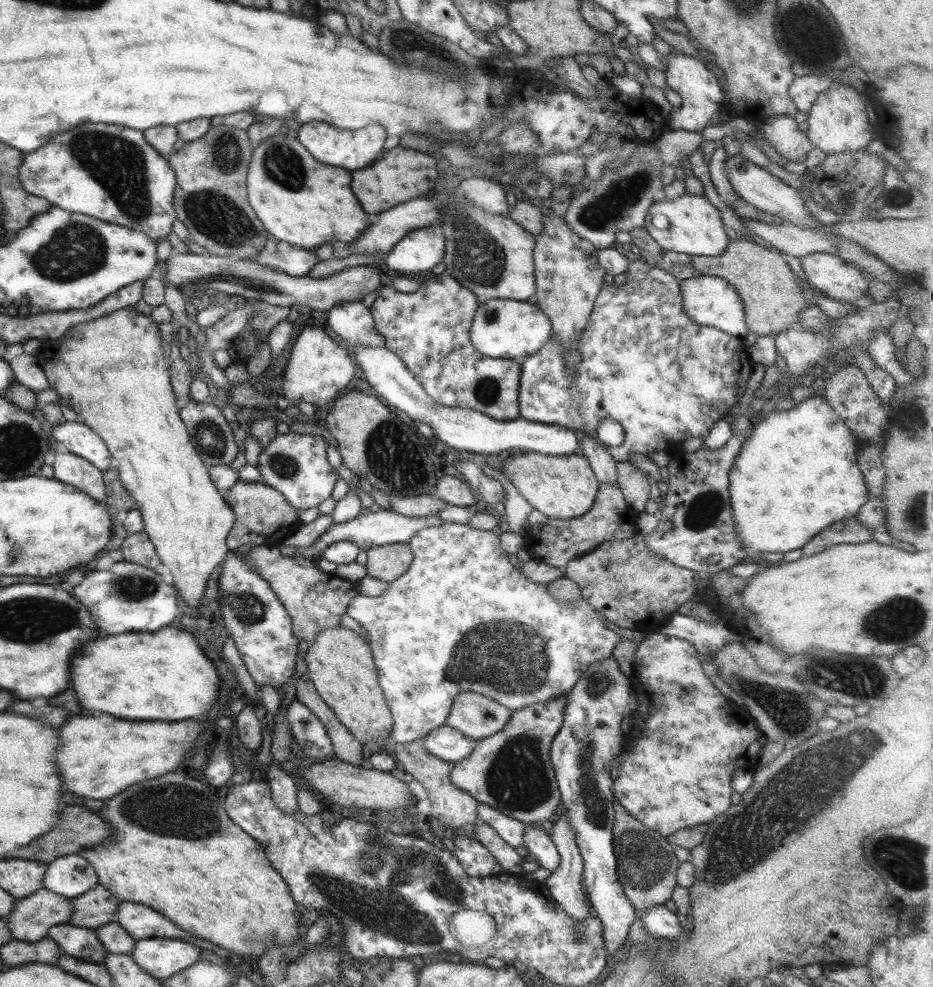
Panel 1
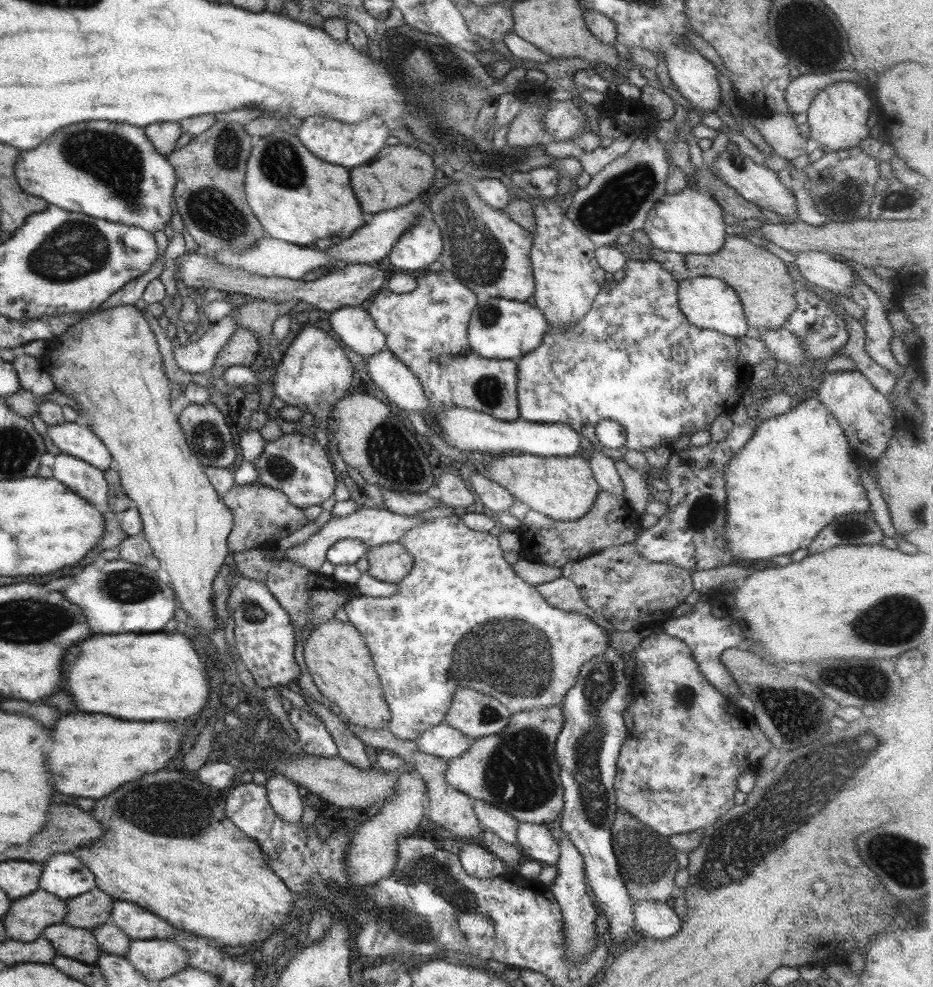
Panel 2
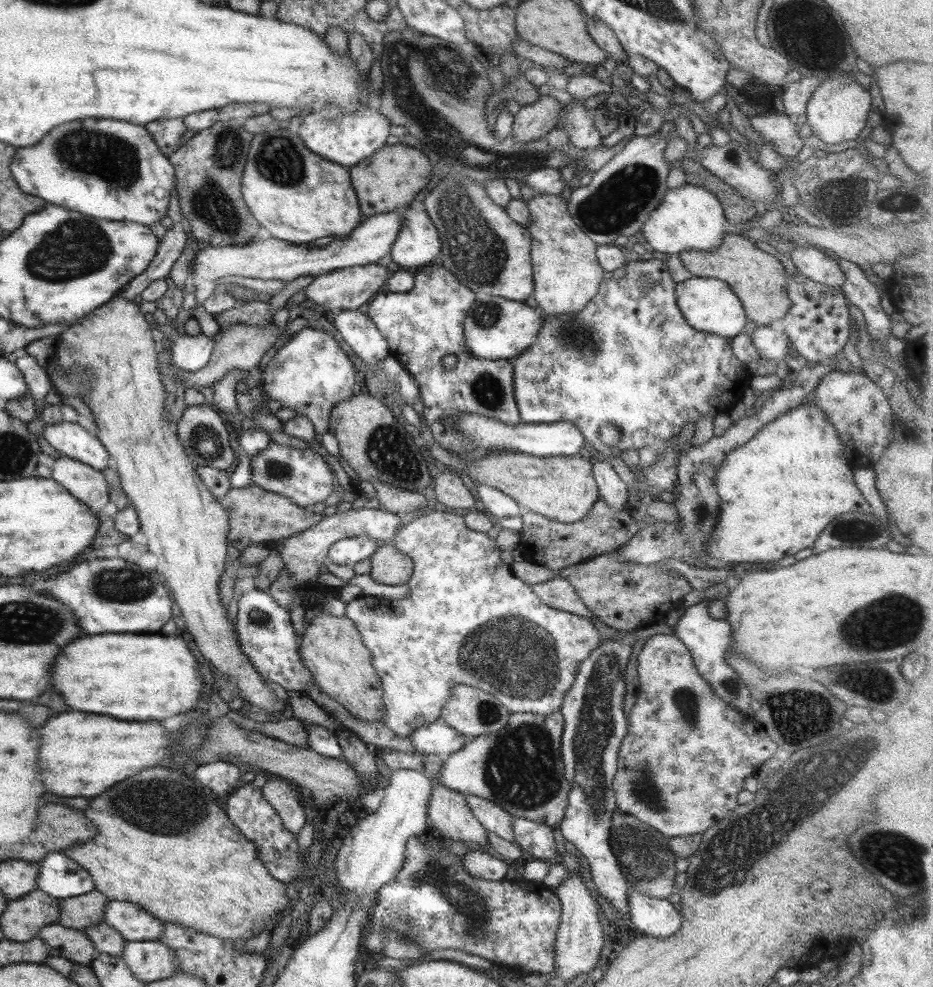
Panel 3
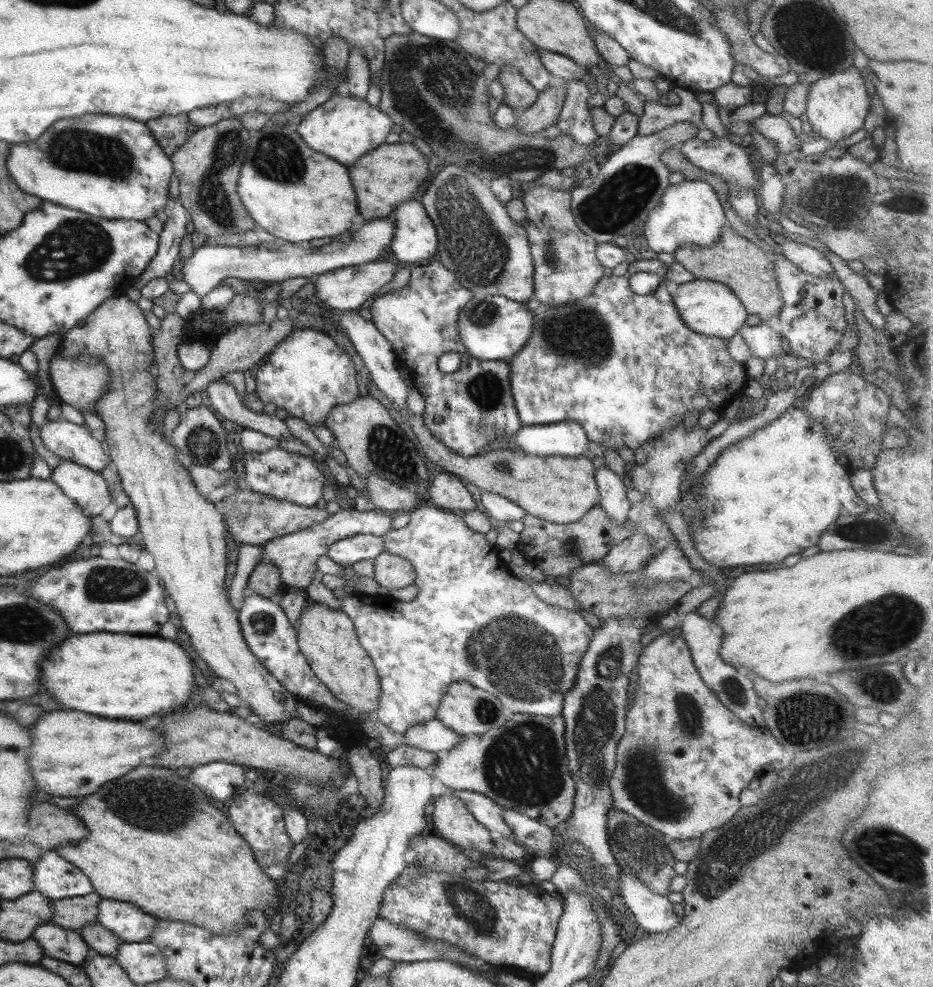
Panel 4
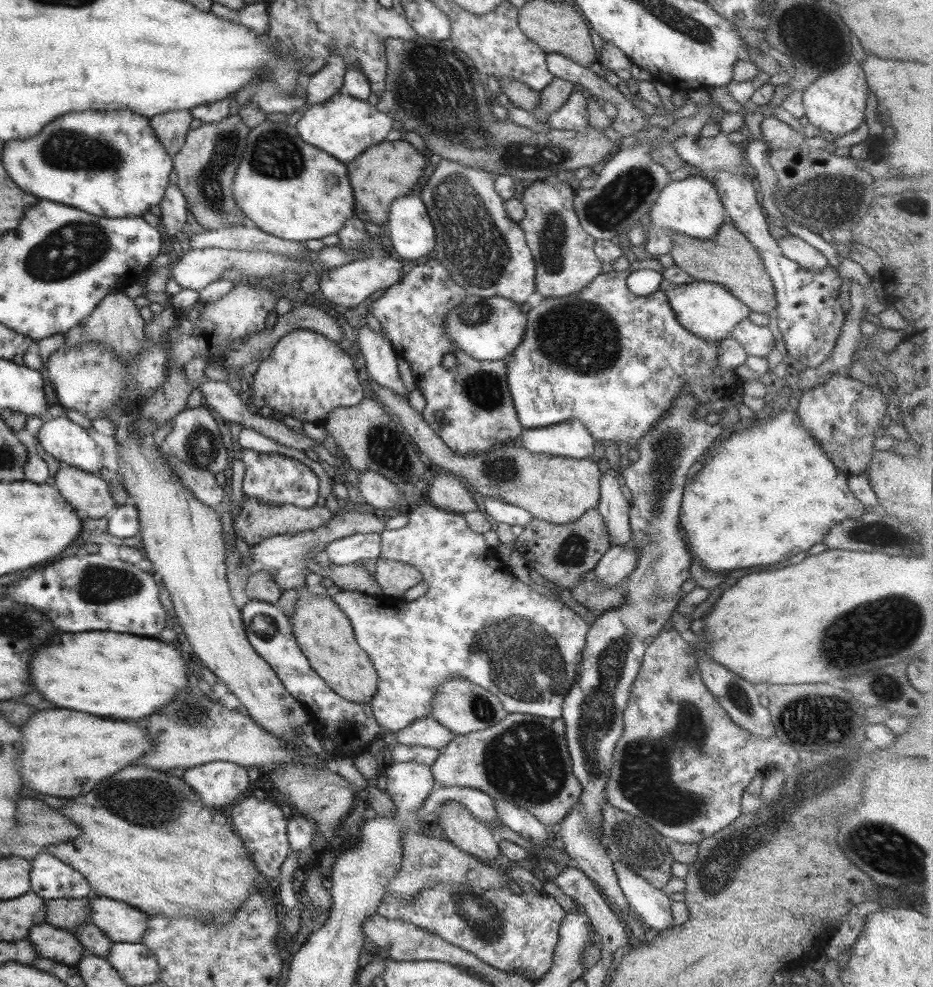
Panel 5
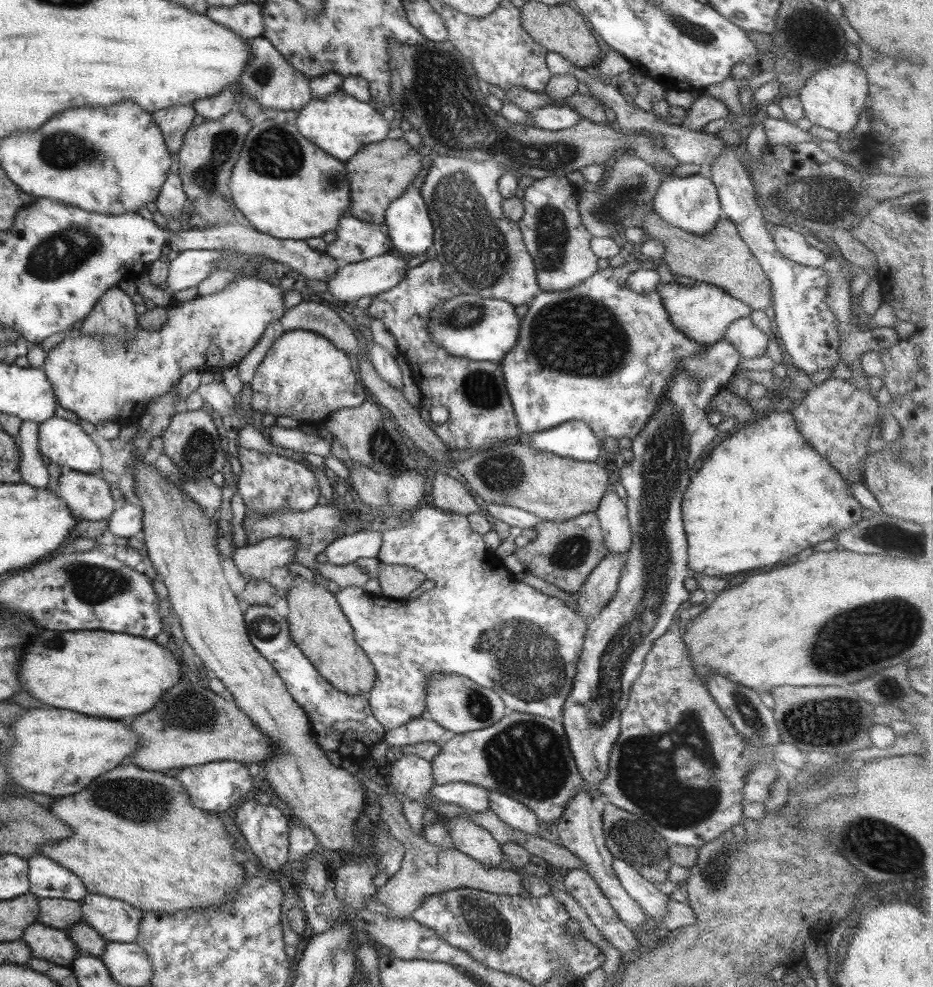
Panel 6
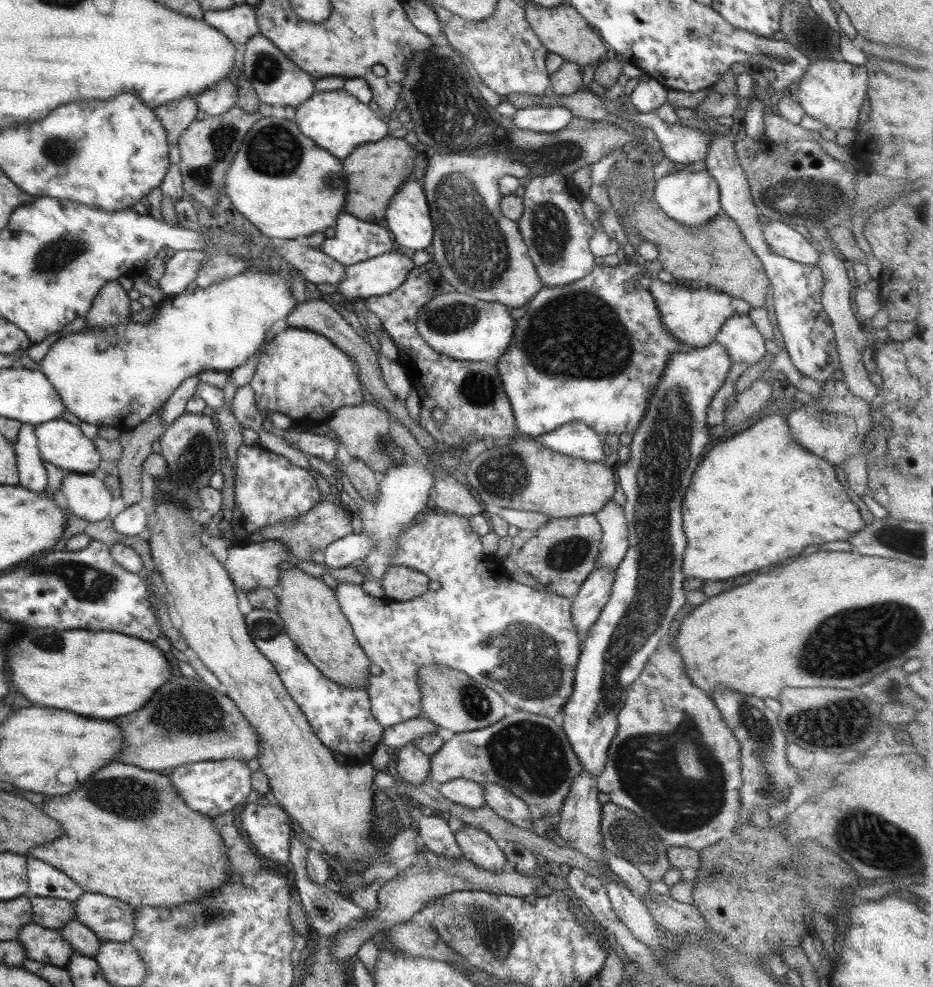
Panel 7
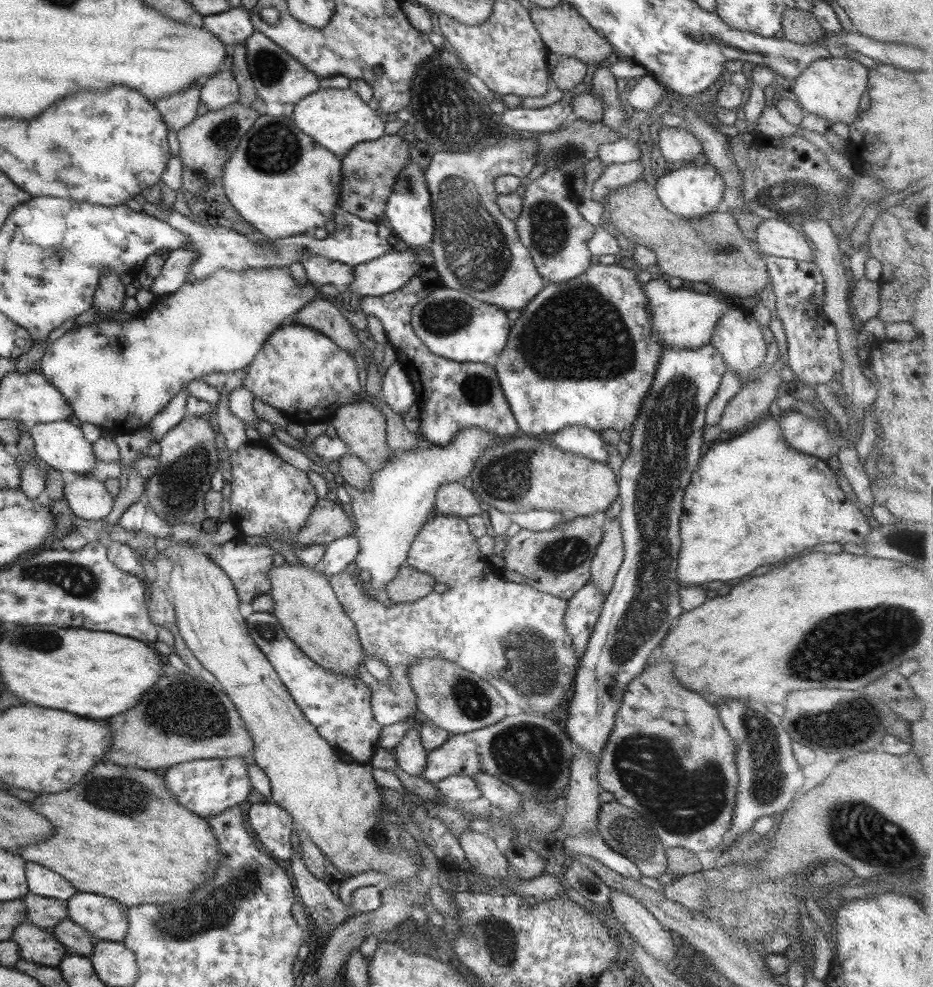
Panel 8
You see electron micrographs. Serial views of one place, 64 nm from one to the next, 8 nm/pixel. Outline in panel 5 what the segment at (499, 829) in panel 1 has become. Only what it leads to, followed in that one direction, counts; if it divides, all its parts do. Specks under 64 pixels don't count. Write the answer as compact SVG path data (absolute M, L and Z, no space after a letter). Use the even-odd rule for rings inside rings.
M447 786L446 789L432 792L426 803L416 811L420 821L424 820L427 814L438 812L444 802L458 802L465 806L479 821L495 822L501 824L496 803L486 792L468 788L467 786Z

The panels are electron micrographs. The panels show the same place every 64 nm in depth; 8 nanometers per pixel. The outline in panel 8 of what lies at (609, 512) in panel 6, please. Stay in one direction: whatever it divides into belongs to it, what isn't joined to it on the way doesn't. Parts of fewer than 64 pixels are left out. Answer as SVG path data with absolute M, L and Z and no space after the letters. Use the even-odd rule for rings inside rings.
M607 517L604 522L604 538L591 563L590 584L594 584L604 596L614 588L614 580L624 559L624 542L619 518Z

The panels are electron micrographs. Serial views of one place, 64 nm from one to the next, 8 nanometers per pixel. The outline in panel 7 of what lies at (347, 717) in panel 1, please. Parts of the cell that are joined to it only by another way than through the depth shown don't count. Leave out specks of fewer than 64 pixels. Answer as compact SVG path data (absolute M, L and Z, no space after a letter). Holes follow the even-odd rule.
M297 569L283 570L278 579L276 597L284 610L278 613L286 625L288 636L297 648L309 659L326 678L346 688L366 688L369 686L371 662L366 657L352 625L341 611L335 591L322 578L315 578Z

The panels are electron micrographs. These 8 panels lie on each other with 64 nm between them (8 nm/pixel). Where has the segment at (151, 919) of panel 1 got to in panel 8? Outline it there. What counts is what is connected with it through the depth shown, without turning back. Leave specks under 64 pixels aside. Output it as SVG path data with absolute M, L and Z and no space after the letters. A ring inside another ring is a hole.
M77 892L67 900L67 918L85 928L96 939L122 943L128 934L129 916L125 904L99 894Z

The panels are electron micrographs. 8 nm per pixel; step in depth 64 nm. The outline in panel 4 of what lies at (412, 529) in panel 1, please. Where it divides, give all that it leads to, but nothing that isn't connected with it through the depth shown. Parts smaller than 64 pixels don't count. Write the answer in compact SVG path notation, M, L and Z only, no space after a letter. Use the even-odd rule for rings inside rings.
M369 506L365 511L358 511L356 508L340 509L337 514L326 518L315 526L286 534L284 537L274 538L271 542L262 546L264 550L260 564L276 565L279 568L280 582L288 588L298 588L305 591L314 580L314 573L317 570L317 563L320 558L328 553L330 546L336 542L356 535L373 535L384 537L388 531L392 531L392 519L394 514L378 514L374 508Z

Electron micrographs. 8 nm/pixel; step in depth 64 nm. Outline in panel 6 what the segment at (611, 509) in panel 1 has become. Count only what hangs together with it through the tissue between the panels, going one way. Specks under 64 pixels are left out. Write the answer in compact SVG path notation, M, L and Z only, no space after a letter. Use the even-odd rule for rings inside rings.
M595 512L586 513L575 520L564 520L564 523L541 521L534 528L524 529L514 542L514 554L528 572L572 596L581 591L586 578L607 554Z

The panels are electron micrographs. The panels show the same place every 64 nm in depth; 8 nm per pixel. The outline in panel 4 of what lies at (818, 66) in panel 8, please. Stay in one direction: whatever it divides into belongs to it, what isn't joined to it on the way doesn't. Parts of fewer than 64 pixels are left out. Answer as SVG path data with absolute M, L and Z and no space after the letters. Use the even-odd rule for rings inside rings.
M850 67L846 72L831 75L828 78L820 78L811 84L807 99L806 115L813 131L818 132L821 138L826 138L835 143L864 126L864 120L870 111L870 96L864 86L864 78L856 67Z

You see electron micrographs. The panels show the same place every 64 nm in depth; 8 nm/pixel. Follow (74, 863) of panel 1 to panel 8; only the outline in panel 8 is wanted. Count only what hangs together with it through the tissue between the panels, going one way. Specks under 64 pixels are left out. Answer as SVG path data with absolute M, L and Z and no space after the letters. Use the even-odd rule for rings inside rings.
M35 862L26 865L25 873L28 875L29 892L32 894L67 901L79 892L70 881Z

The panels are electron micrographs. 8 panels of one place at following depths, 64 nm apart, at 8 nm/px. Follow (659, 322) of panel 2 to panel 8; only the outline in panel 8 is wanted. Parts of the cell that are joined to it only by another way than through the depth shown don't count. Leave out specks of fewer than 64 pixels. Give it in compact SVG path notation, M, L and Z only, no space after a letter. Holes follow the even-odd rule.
M591 264L590 268L578 278L558 284L546 283L545 287L521 310L520 318L512 322L508 342L494 364L504 396L518 423L520 434L552 434L564 429L566 425L584 425L597 433L600 430L610 429L616 429L619 432L632 430L643 400L653 385L656 368L666 349L652 330L649 306L643 287L644 285L637 279L636 270L626 269L617 264Z

